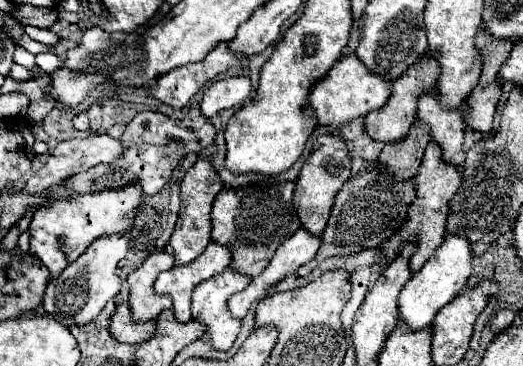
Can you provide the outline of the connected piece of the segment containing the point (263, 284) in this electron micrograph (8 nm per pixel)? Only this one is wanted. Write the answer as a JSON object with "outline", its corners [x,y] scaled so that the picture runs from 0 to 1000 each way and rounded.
{"outline":[[[572,626],[553,658],[545,658],[530,680],[518,719],[507,730],[507,740],[499,751],[491,751],[476,773],[472,790],[438,811],[434,844],[438,844],[442,866],[465,872],[468,855],[476,850],[476,839],[484,828],[491,828],[522,779],[530,779],[541,757],[564,746],[576,724],[591,719],[602,702],[610,669],[614,669],[614,653],[591,642],[583,626]]]}

